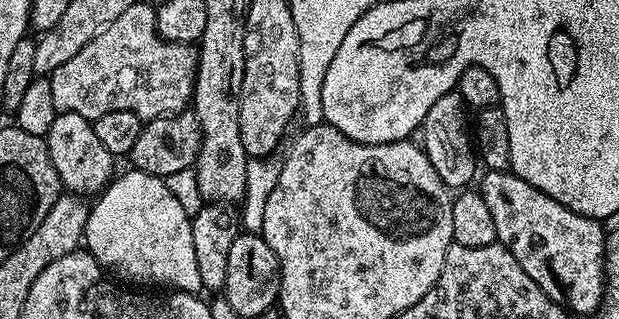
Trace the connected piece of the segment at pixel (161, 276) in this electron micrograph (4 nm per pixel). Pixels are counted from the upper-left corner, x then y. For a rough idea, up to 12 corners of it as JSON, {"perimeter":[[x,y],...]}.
{"perimeter":[[134,168],[91,202],[87,252],[117,278],[199,294],[192,218]]}

